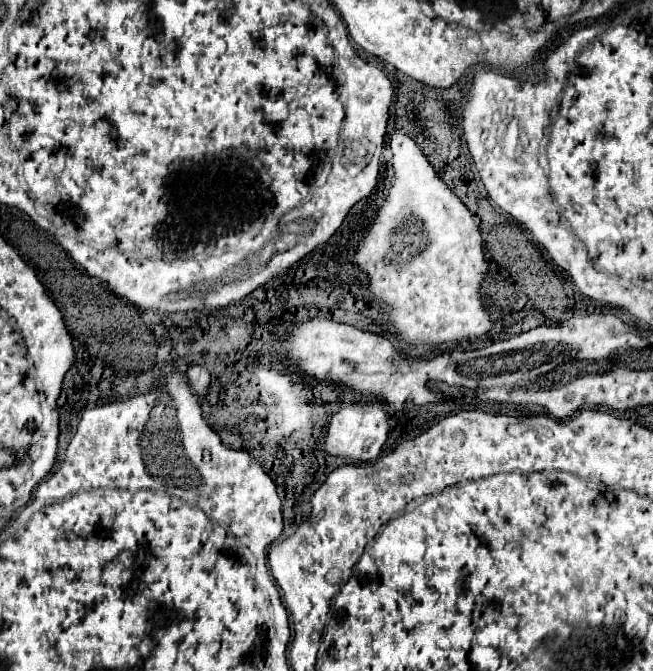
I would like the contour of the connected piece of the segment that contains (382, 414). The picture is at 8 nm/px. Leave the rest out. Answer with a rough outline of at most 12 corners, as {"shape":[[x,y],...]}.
{"shape":[[385,401],[339,409],[325,449],[375,461],[389,433]]}

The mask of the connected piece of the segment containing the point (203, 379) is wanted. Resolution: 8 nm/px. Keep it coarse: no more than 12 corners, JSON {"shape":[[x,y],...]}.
{"shape":[[205,365],[187,369],[191,389],[205,395],[209,371]]}

